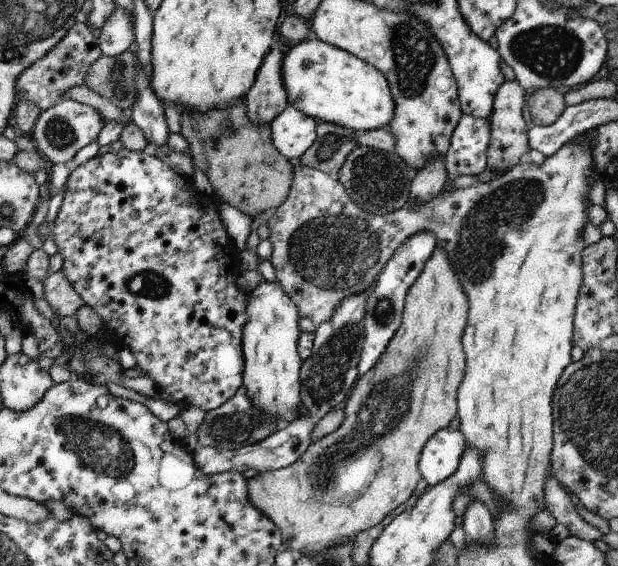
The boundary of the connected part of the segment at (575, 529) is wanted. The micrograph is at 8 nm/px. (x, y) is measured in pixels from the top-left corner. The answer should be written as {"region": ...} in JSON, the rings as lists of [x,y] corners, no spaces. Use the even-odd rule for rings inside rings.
{"region":[[[552,473],[551,479],[546,483],[547,494],[547,510],[551,512],[551,515],[555,517],[557,523],[563,523],[570,531],[571,536],[578,537],[579,539],[595,543],[598,539],[601,539],[602,534],[600,530],[589,523],[585,522],[577,513],[577,503],[570,493],[565,489],[555,478]]]}

